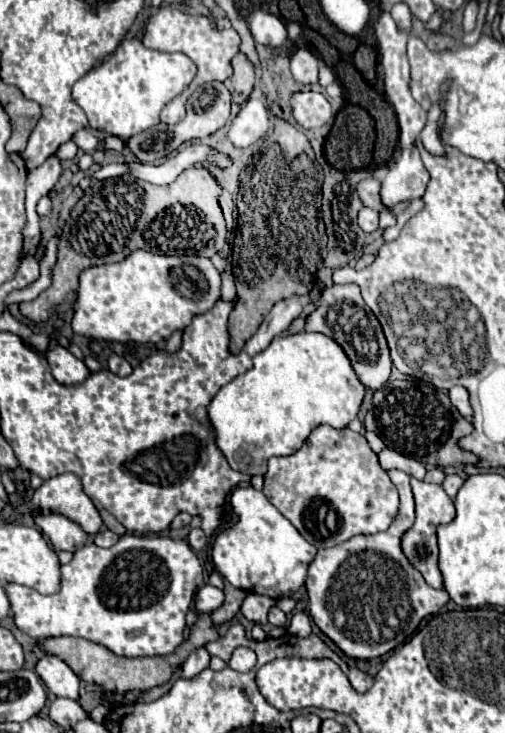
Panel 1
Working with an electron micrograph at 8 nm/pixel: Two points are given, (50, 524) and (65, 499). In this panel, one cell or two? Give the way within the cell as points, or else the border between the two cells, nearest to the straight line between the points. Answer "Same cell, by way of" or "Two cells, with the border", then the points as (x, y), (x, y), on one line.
Two cells, with the border (33, 515), (37, 514), (37, 512), (45, 514), (59, 513), (75, 521), (91, 538)

